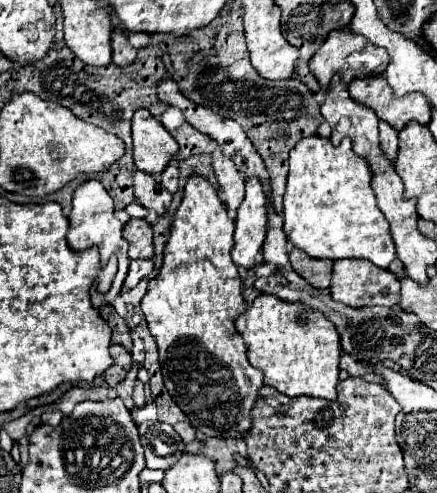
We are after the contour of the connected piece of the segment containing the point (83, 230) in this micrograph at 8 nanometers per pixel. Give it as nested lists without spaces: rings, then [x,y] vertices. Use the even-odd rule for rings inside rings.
[[[89,180],[85,184],[81,184],[77,190],[75,190],[75,196],[73,196],[73,208],[71,208],[71,216],[69,216],[69,232],[67,232],[67,242],[69,242],[69,248],[71,250],[87,250],[91,246],[97,246],[99,248],[99,256],[101,256],[101,266],[107,264],[107,260],[115,254],[119,258],[119,272],[117,272],[117,278],[113,282],[113,288],[107,292],[107,294],[99,294],[97,292],[97,284],[91,286],[91,304],[93,308],[101,308],[105,304],[113,306],[117,294],[121,292],[121,286],[123,286],[123,280],[129,272],[129,258],[127,258],[127,242],[123,240],[121,236],[121,222],[115,218],[115,210],[113,210],[113,202],[111,202],[111,196],[107,194],[107,190],[97,182],[97,180]]]

